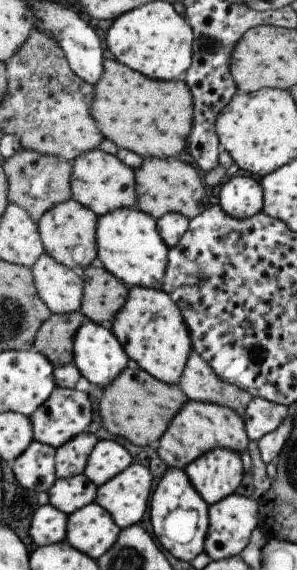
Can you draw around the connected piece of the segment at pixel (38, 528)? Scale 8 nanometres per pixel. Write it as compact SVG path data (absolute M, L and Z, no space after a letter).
M52 505L38 506L30 525L30 539L36 546L65 542L65 528L69 517Z

